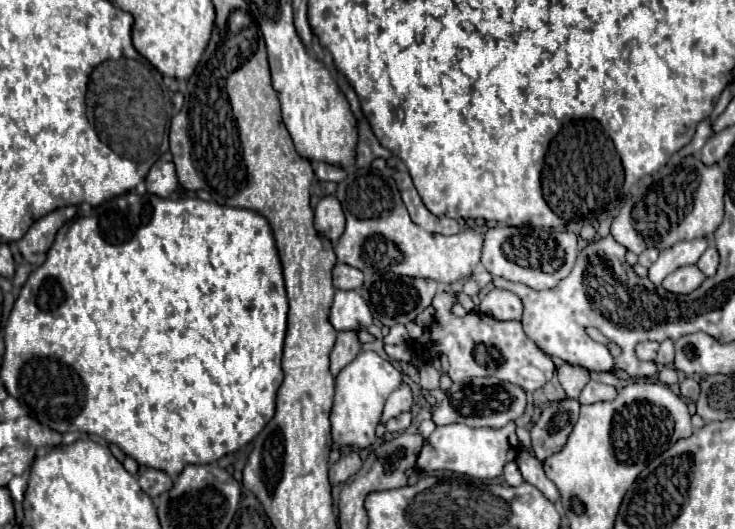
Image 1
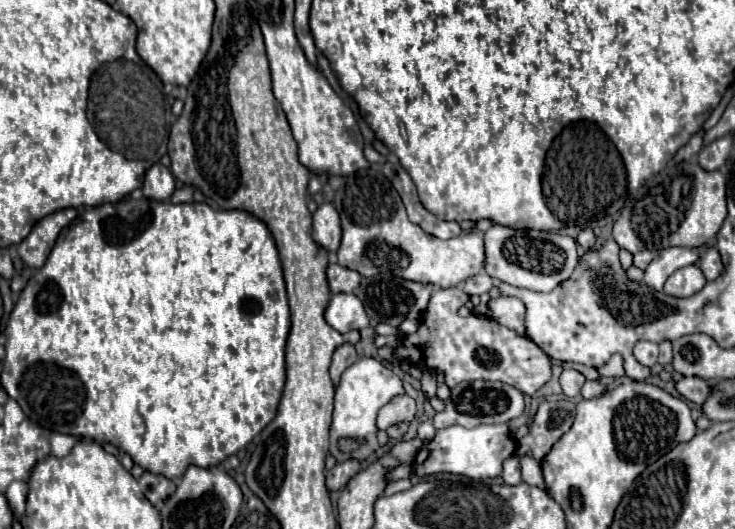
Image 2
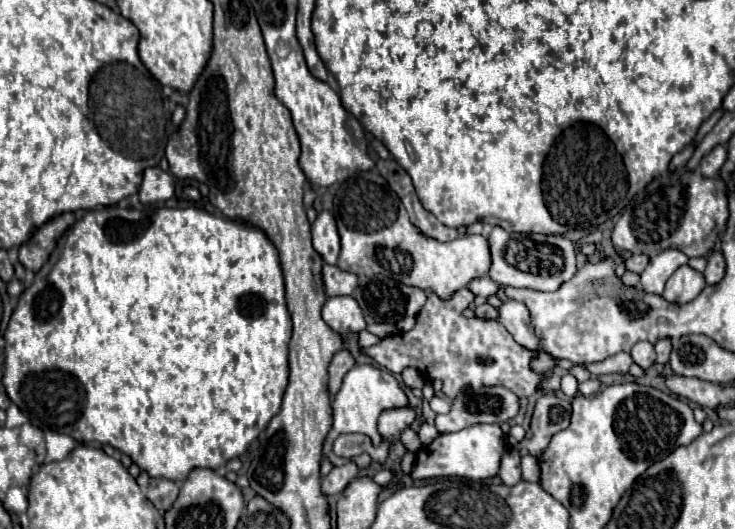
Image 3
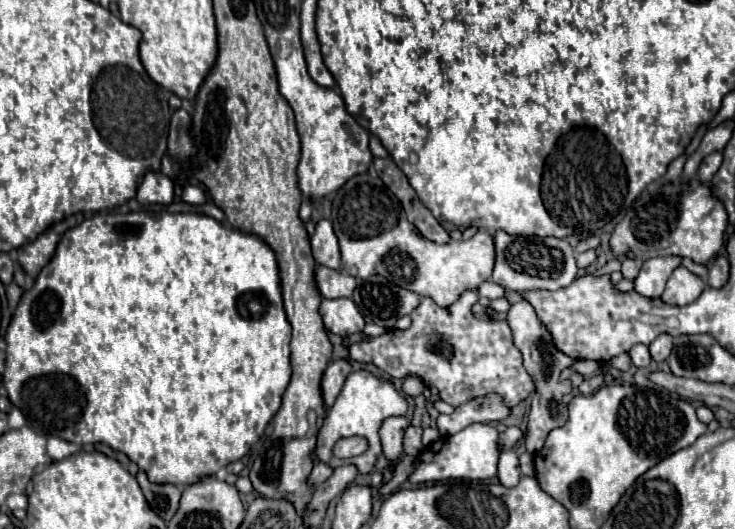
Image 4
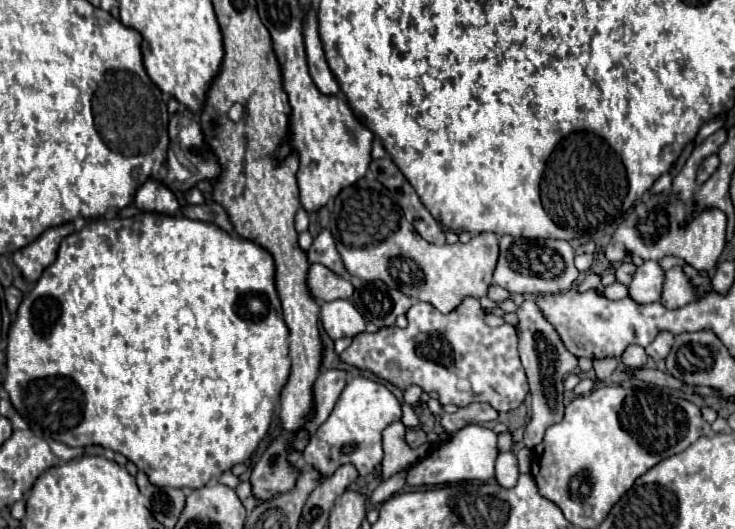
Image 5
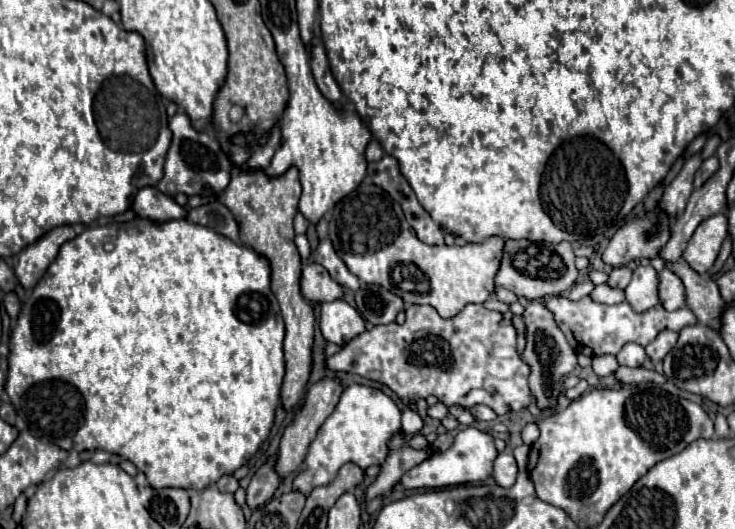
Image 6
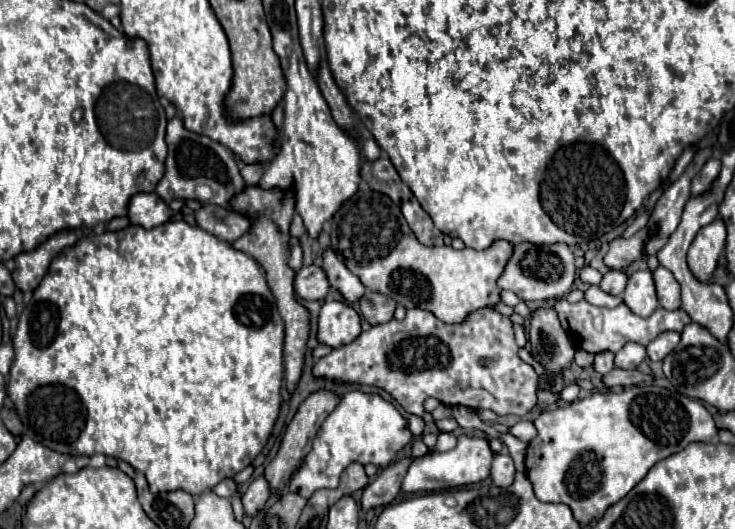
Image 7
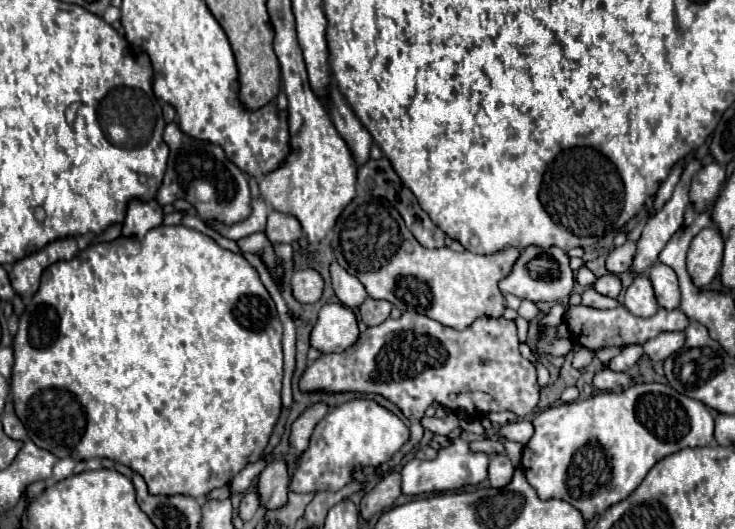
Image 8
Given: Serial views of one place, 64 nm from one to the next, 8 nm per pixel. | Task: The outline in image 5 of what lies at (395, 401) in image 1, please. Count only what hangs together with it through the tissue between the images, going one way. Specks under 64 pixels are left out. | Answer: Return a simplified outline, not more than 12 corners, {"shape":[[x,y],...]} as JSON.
{"shape":[[394,422],[384,430],[382,480],[408,470],[428,454],[410,448],[406,428]]}

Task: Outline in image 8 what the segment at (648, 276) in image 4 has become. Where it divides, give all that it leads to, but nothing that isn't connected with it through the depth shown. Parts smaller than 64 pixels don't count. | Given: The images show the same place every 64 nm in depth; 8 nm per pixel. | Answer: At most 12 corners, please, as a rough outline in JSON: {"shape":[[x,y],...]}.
{"shape":[[636,276],[624,296],[634,316],[658,312],[648,276]]}

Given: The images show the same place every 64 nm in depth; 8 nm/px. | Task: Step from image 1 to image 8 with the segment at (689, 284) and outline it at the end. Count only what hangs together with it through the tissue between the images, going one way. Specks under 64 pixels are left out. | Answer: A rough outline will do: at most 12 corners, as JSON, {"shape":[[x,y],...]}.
{"shape":[[654,264],[648,278],[662,308],[680,306],[676,272]]}

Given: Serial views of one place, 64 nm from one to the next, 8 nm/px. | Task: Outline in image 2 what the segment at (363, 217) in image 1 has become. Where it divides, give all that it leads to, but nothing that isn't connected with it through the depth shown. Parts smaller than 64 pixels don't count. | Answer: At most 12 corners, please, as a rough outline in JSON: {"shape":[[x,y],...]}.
{"shape":[[378,170],[344,176],[336,260],[362,276],[454,288],[486,264],[482,236],[408,220]]}

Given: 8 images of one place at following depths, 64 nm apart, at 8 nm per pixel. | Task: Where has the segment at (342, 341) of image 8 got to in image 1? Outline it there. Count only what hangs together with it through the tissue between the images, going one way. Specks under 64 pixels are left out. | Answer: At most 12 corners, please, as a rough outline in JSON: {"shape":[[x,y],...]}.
{"shape":[[336,290],[328,320],[338,332],[368,328],[372,314],[354,290]]}

